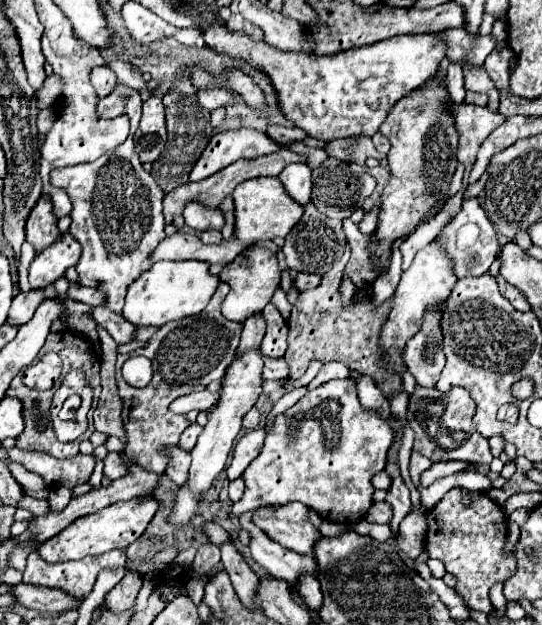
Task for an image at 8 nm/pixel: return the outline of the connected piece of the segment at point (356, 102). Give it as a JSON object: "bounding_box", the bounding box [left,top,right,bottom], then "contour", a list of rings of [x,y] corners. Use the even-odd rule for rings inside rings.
{"bounding_box":[201,27,447,141],"contour":[[[205,27],[201,31],[205,37],[205,43],[213,47],[219,53],[227,53],[231,57],[243,57],[253,67],[259,67],[265,71],[273,83],[273,87],[279,93],[281,111],[301,129],[307,131],[307,135],[321,139],[321,141],[333,141],[333,139],[347,139],[353,135],[375,135],[379,125],[385,121],[385,115],[393,103],[397,103],[401,97],[405,97],[409,91],[417,89],[425,81],[429,81],[439,65],[441,59],[447,55],[447,45],[441,41],[441,35],[437,33],[417,33],[417,35],[401,35],[393,37],[369,47],[359,47],[353,51],[343,51],[343,55],[285,55],[285,51],[273,51],[263,41],[251,41],[241,31],[229,31],[227,27]]]}

